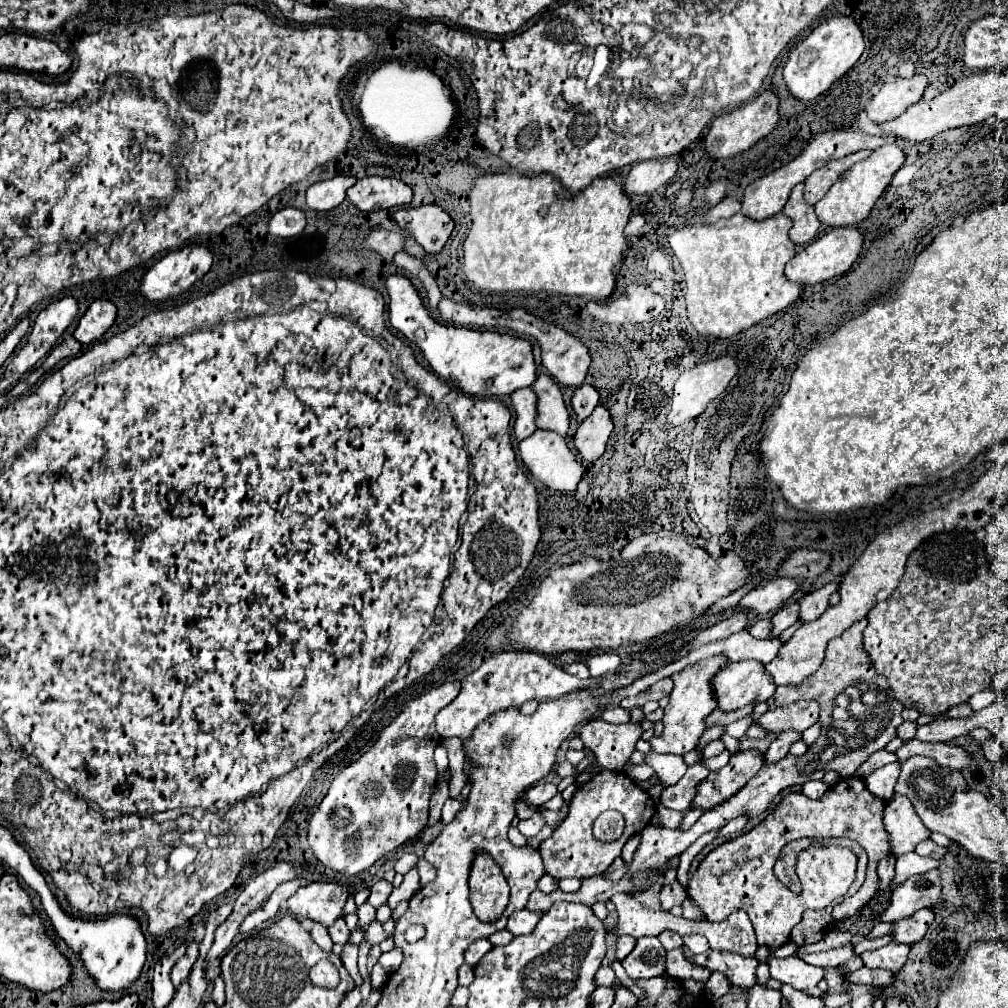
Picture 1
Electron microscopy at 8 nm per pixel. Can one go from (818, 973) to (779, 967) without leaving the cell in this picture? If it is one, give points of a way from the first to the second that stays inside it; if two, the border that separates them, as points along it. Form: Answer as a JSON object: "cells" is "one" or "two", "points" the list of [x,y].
{"cells":"one","points":[[798,971]]}

